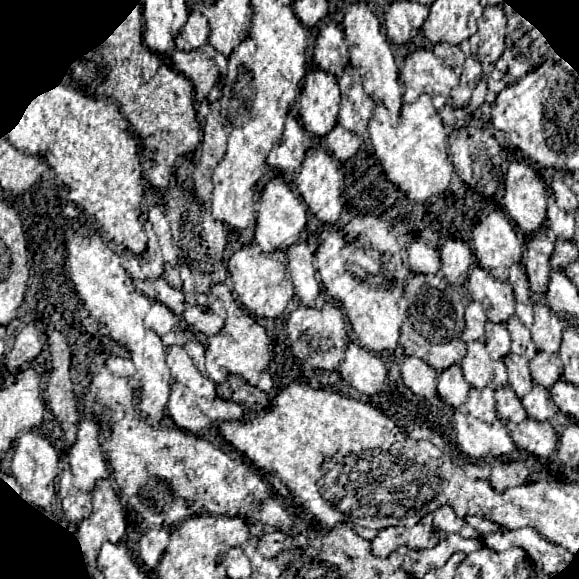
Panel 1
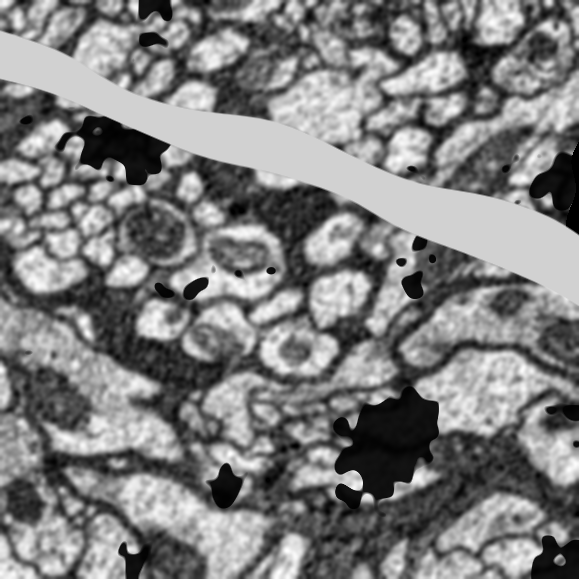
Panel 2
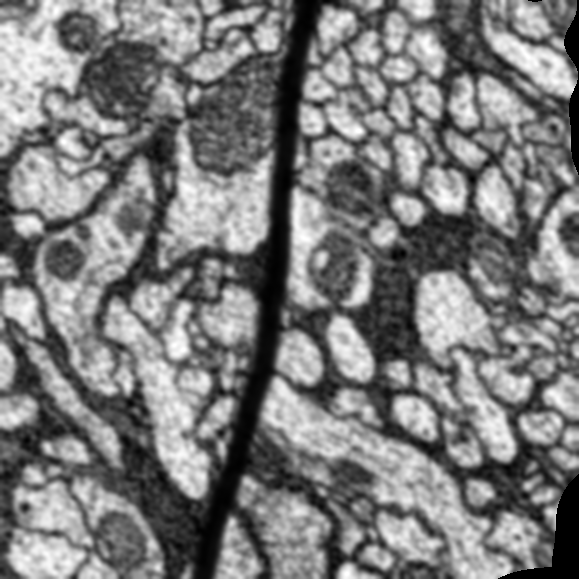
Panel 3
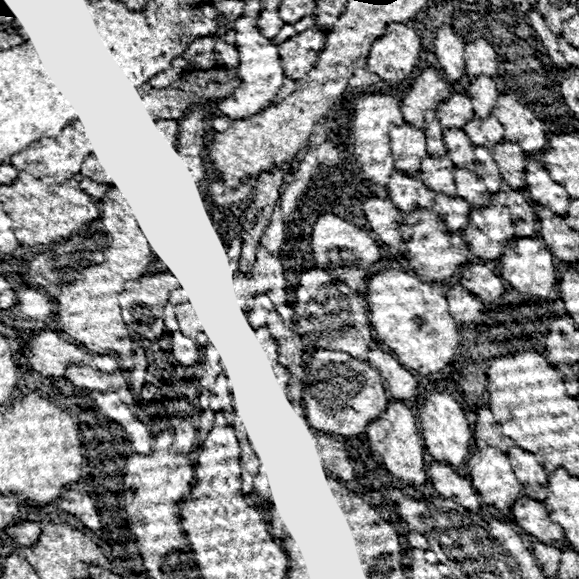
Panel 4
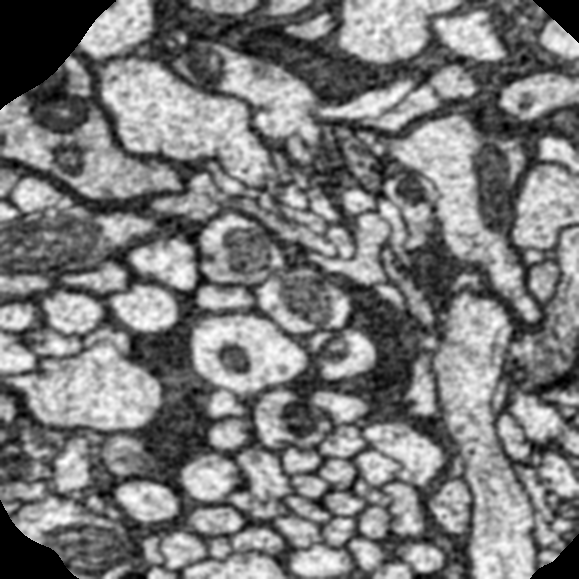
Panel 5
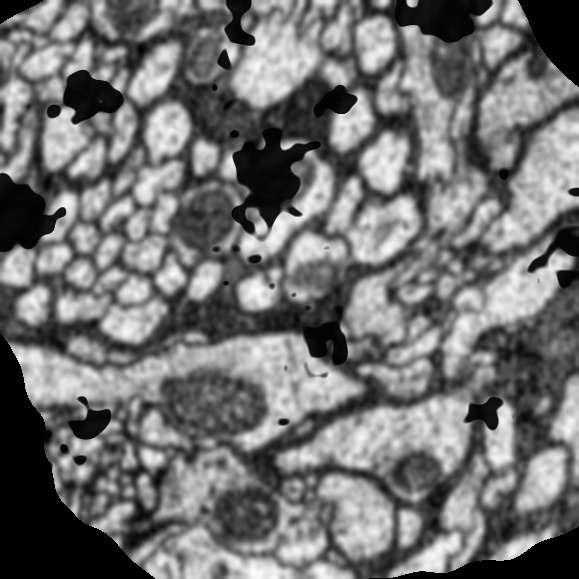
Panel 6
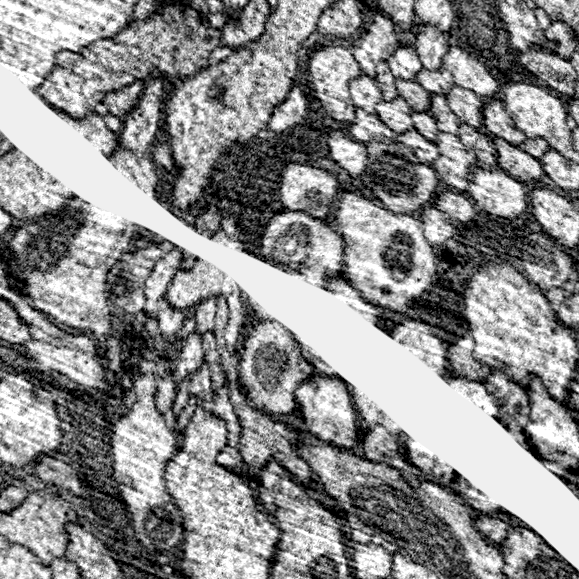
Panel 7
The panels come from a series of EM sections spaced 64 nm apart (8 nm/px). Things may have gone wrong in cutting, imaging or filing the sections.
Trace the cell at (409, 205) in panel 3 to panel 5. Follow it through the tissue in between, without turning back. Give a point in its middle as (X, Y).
(226, 435)

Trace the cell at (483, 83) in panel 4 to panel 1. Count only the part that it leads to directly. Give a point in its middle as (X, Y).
(569, 398)

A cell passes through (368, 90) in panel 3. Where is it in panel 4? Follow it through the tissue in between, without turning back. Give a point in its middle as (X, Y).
(461, 151)

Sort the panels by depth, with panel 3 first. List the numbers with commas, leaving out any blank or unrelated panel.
3, 1, 6, 2, 7, 5, 4

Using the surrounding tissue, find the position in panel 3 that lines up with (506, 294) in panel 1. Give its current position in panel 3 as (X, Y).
(423, 154)

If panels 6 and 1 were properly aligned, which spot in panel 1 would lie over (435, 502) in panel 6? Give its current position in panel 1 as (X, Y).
(136, 523)

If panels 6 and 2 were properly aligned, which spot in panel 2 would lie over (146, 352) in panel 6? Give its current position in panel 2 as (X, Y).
(34, 303)

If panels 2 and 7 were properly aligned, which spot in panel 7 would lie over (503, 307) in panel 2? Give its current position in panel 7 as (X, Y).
(317, 572)

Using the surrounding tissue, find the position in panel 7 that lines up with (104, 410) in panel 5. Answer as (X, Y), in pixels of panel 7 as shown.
(528, 313)

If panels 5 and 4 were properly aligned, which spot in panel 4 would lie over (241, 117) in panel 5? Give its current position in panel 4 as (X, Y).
(187, 503)

